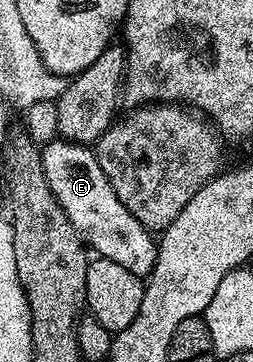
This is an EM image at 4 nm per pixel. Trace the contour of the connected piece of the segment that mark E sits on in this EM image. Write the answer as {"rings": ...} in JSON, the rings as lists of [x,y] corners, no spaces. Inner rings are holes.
{"rings":[[[56,138],[41,148],[41,161],[51,194],[57,199],[63,214],[67,214],[86,249],[111,262],[119,262],[119,266],[131,270],[131,274],[148,277],[155,266],[158,241],[154,233],[142,226],[131,210],[119,202],[115,190],[111,190],[111,182],[107,182],[107,174],[103,174],[99,166],[96,151],[84,144]]]}

